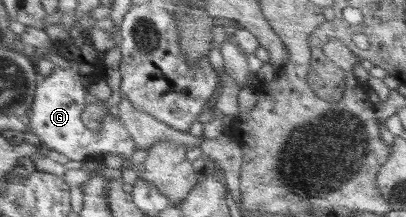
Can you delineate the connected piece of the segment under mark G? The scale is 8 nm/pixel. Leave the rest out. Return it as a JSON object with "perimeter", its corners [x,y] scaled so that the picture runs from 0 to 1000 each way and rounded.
{"perimeter":[[[214,166],[170,175],[133,194],[145,258],[163,272],[180,309],[155,318],[138,304],[111,373],[91,382],[81,479],[67,521],[64,608],[91,622],[123,691],[138,691],[175,742],[192,737],[229,760],[246,751],[266,714],[288,714],[305,737],[300,779],[310,774],[328,705],[337,691],[333,650],[313,613],[313,590],[293,544],[281,544],[268,516],[249,558],[239,604],[224,604],[200,558],[200,525],[214,488],[214,396],[239,364],[256,359],[259,304],[254,276],[239,267],[229,212],[214,212]]]}

